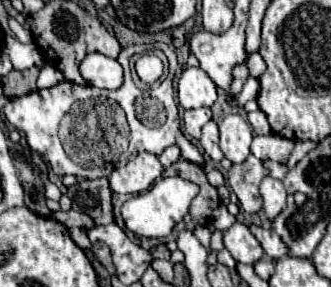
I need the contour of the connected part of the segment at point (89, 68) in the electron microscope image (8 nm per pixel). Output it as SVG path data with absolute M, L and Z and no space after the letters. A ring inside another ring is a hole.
M89 53L81 60L79 72L87 84L97 88L117 90L124 79L123 68L116 59L106 57L100 53Z

